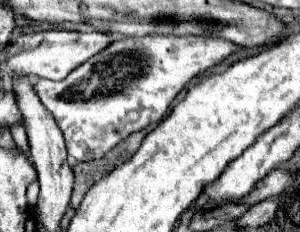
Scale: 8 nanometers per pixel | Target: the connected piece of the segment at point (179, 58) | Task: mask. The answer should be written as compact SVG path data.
M211 36L123 38L77 66L61 82L33 80L33 90L61 128L67 154L89 162L103 158L129 134L157 124L193 76L219 64L235 50L239 46Z

